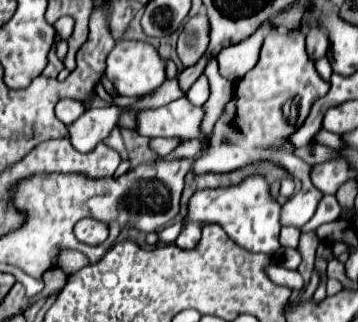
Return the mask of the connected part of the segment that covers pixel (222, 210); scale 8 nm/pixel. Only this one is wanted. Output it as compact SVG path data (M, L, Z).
M250 177L244 183L228 189L204 189L196 191L190 199L186 225L176 239L176 245L180 249L196 249L196 243L200 241L200 223L210 221L224 227L230 239L234 239L240 247L252 251L252 253L264 253L274 255L280 249L278 233L280 233L280 205L276 199L270 197L268 183L262 177Z

